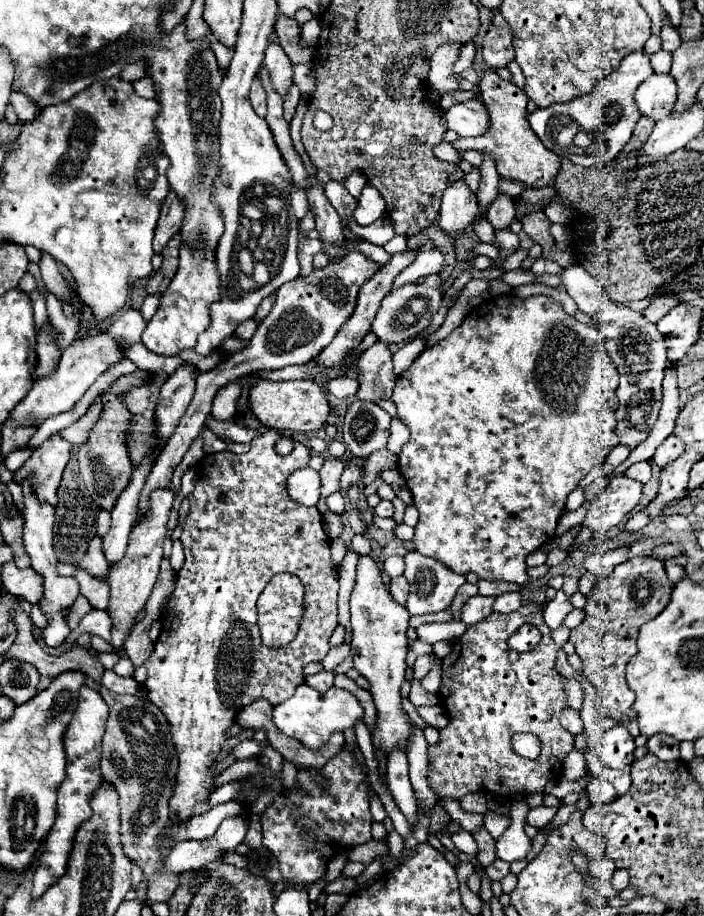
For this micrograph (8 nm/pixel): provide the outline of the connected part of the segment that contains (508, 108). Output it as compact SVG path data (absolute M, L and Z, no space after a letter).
M488 68L482 80L478 82L478 98L490 118L488 132L472 138L458 138L456 142L452 142L452 146L458 152L466 148L476 148L490 154L496 162L498 174L504 178L522 180L526 186L532 188L548 186L560 170L560 158L554 152L548 152L548 148L544 148L544 144L540 144L540 140L536 140L536 134L528 128L528 96L522 92L522 88L518 88L510 80L500 78L494 68Z

